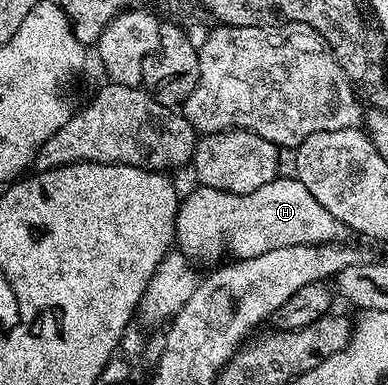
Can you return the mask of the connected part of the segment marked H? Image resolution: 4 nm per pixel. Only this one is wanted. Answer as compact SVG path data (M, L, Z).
M279 177L268 185L260 185L252 193L237 195L220 189L212 189L201 185L195 186L190 196L183 198L178 205L174 238L177 250L187 259L198 263L214 263L225 251L231 251L235 260L260 257L260 253L268 253L272 249L288 249L292 245L320 245L321 243L346 243L352 232L344 224L332 217L298 178Z

